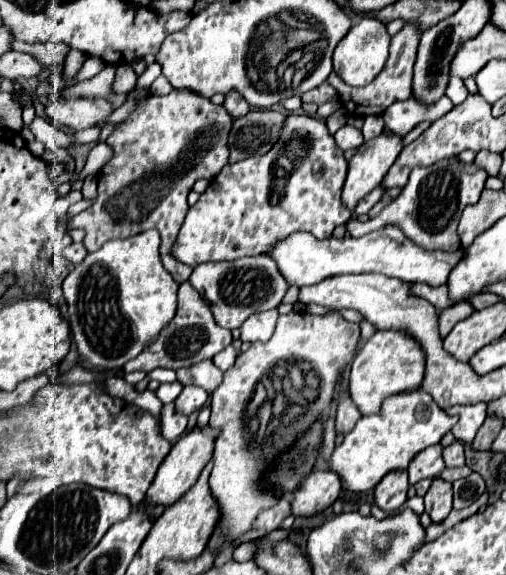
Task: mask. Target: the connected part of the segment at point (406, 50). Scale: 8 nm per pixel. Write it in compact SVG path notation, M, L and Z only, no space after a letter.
M406 22L404 28L392 36L392 44L390 44L390 58L386 62L386 66L382 68L382 72L368 84L368 86L362 86L362 88L352 88L348 84L344 84L344 80L332 72L328 76L328 84L332 84L338 94L340 94L340 100L344 104L344 108L352 114L352 116L368 116L368 114L382 114L390 104L394 104L396 100L406 100L410 98L410 84L412 84L412 64L416 60L416 50L418 50L418 44L420 44L420 38L422 38L424 30L420 30L416 24L410 24Z

